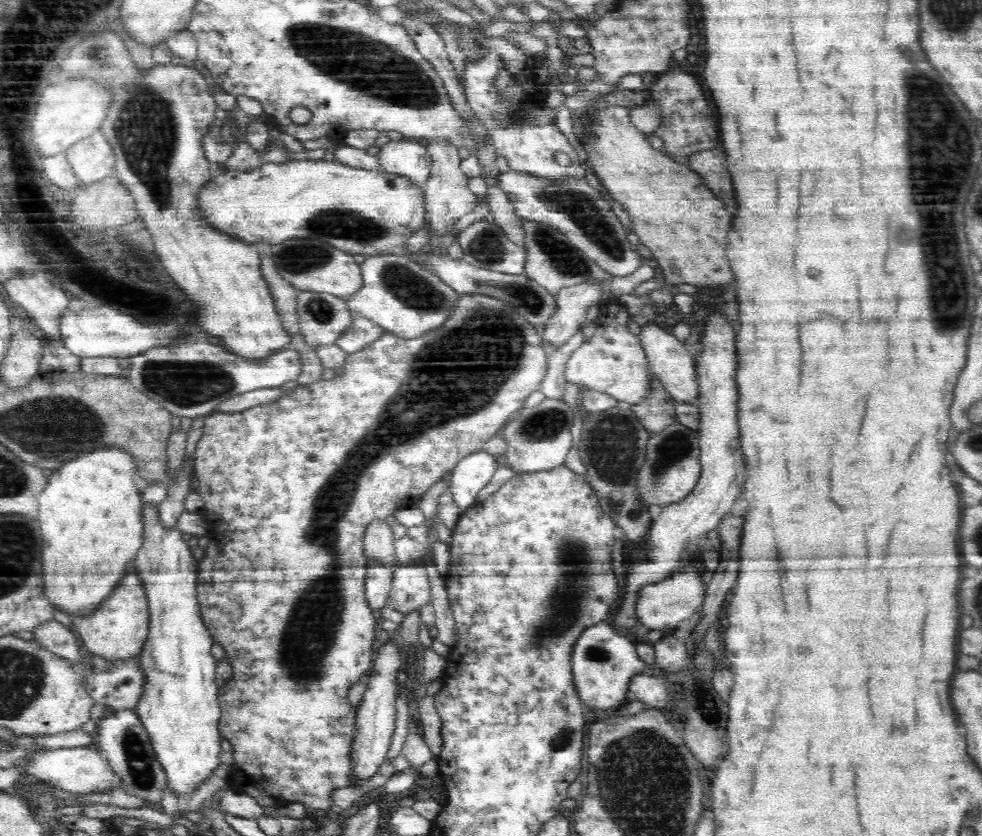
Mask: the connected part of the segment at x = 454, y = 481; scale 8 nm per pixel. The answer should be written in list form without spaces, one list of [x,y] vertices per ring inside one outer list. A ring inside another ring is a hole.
[[[482,452],[460,460],[451,470],[450,486],[447,488],[451,499],[461,509],[470,508],[475,504],[478,492],[488,484],[497,468],[495,456]]]

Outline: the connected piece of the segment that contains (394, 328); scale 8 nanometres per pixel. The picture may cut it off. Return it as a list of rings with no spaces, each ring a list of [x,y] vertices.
[[[396,252],[366,256],[361,263],[361,274],[365,288],[347,301],[350,310],[353,314],[371,318],[387,332],[406,339],[418,338],[445,326],[462,296],[435,273]]]

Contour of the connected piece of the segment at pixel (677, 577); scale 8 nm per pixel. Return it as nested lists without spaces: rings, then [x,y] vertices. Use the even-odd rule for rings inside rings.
[[[691,566],[679,570],[672,578],[665,576],[659,581],[648,581],[641,584],[631,598],[634,621],[640,626],[640,630],[652,632],[659,630],[669,633],[678,627],[679,622],[693,618],[694,612],[702,606],[705,585],[699,584],[699,578]]]

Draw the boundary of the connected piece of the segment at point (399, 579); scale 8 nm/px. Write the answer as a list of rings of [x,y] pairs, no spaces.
[[[423,562],[412,566],[395,565],[386,606],[394,612],[416,612],[431,602],[431,586]]]

